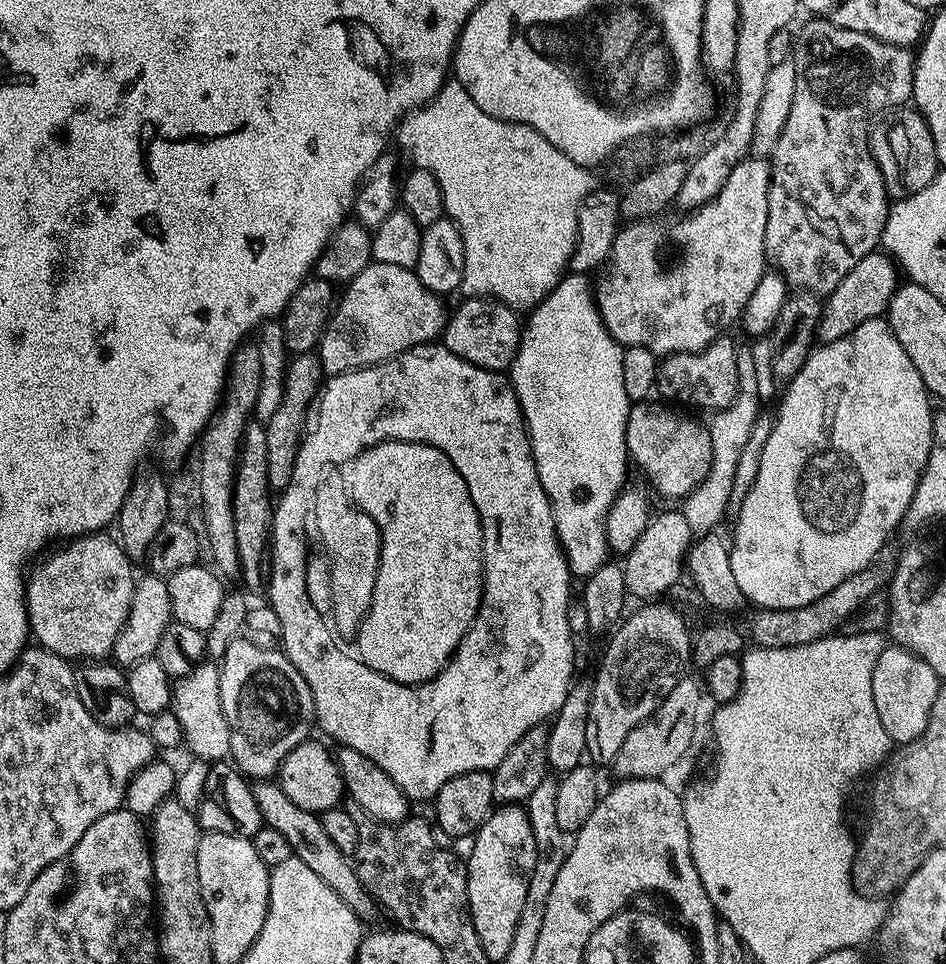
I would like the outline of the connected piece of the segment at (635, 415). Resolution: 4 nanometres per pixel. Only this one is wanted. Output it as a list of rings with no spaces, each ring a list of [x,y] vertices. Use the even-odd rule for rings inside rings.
[[[660,400],[654,401],[635,401],[628,409],[626,442],[629,459],[642,470],[645,478],[660,495],[680,500],[687,497],[709,474],[710,462],[713,461],[710,434],[702,422],[700,424],[680,413],[683,411],[677,407]]]

